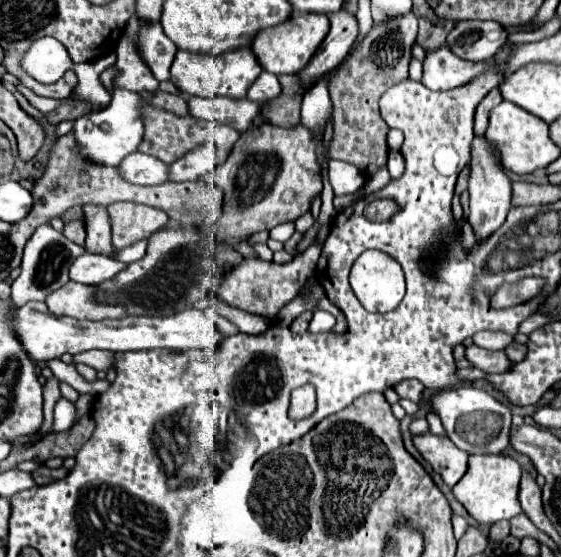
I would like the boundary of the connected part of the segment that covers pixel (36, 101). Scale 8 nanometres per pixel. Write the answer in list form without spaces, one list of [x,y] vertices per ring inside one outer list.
[[[17,86],[17,88],[19,88],[19,92],[23,92],[25,98],[27,98],[37,110],[41,110],[41,112],[55,112],[61,104],[65,104],[65,100],[55,100],[55,98],[43,98],[43,96],[37,96],[35,92],[31,92],[31,90],[25,88],[25,86]]]

